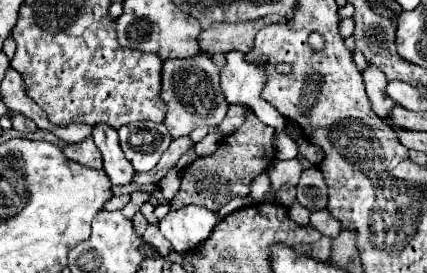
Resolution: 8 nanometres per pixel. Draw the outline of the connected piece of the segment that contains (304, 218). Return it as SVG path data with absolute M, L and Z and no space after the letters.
M298 201L294 202L292 208L288 210L288 216L298 224L298 226L308 226L310 224L310 212L304 210Z

